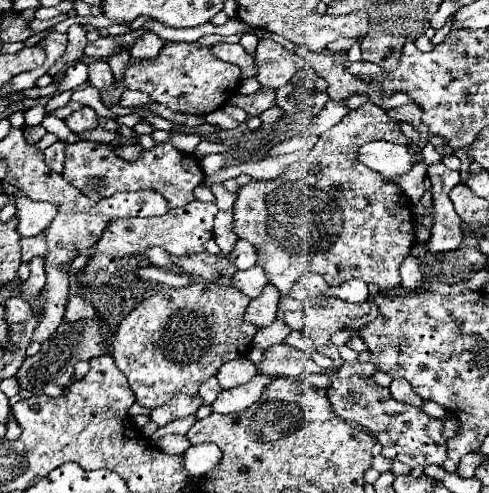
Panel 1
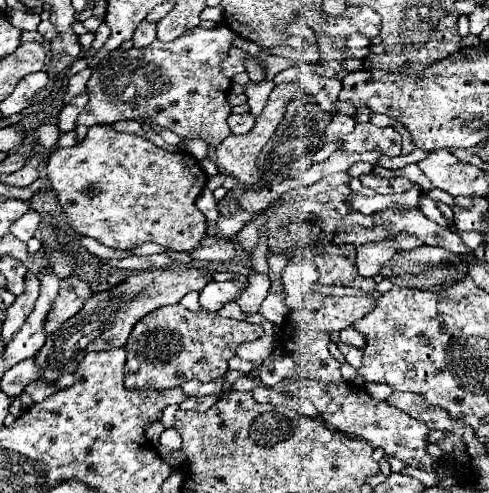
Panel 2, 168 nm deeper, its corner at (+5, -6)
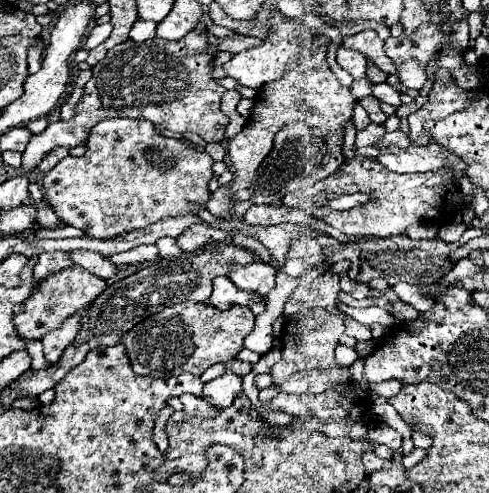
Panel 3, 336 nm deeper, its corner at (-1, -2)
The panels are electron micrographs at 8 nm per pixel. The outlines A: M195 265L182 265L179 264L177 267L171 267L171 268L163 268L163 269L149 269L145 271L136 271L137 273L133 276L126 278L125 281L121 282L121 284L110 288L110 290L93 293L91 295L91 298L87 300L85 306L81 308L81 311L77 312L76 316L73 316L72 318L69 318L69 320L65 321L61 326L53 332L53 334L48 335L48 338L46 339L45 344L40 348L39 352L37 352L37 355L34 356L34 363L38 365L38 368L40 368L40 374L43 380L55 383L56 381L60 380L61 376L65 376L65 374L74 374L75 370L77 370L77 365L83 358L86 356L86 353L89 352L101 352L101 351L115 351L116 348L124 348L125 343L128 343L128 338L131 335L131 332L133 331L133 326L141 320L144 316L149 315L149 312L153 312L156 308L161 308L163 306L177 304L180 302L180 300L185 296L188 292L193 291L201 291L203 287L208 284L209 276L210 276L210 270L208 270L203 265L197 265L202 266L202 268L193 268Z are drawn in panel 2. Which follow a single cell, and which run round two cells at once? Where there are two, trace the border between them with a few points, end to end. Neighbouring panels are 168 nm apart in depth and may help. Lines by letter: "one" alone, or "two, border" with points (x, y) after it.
A: one

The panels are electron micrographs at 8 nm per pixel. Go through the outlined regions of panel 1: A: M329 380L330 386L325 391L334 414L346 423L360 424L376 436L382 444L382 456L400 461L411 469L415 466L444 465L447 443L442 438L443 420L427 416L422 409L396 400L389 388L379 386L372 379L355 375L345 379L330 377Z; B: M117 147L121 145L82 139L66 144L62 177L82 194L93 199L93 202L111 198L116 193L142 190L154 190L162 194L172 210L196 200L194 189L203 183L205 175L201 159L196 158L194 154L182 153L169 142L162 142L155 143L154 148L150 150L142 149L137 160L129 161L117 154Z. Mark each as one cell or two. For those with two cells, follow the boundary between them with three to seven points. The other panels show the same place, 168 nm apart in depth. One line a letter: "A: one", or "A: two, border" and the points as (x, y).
A: one
B: one

